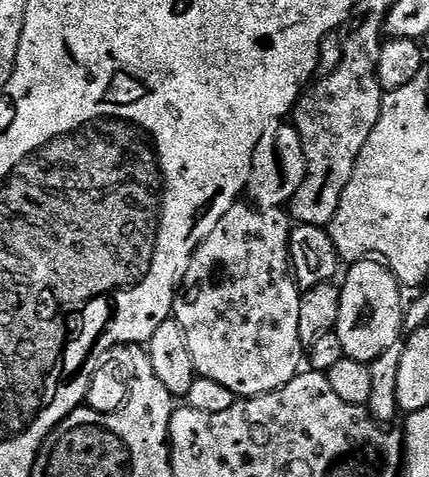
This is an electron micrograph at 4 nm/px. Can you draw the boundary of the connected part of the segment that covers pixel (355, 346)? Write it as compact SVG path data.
M377 258L360 259L349 264L346 280L341 280L340 317L336 328L346 358L373 363L384 349L392 349L404 335L403 288L389 267Z

